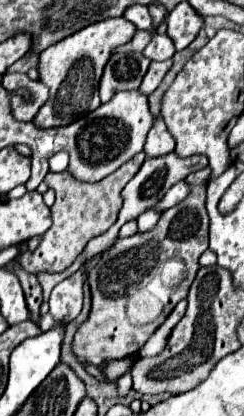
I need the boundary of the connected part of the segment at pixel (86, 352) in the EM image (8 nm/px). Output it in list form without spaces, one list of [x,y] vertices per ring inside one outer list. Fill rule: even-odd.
[[[203,168],[199,172],[193,172],[187,176],[189,184],[189,196],[169,208],[161,214],[159,222],[143,234],[135,234],[129,238],[117,238],[115,244],[101,256],[95,268],[89,270],[89,288],[91,288],[91,312],[87,320],[79,326],[73,338],[73,354],[81,362],[93,364],[95,368],[105,368],[111,360],[121,360],[131,354],[137,354],[141,346],[147,342],[147,338],[163,324],[167,318],[167,312],[173,310],[173,306],[185,298],[189,284],[193,282],[193,276],[199,270],[199,256],[207,250],[207,238],[209,238],[209,216],[205,210],[205,184],[211,178],[211,168]],[[169,258],[181,258],[185,262],[185,280],[179,284],[177,292],[173,294],[169,306],[161,312],[161,316],[149,324],[133,326],[127,320],[127,314],[123,312],[123,292],[127,286],[127,280],[141,282],[141,274],[149,274],[159,262]]]

